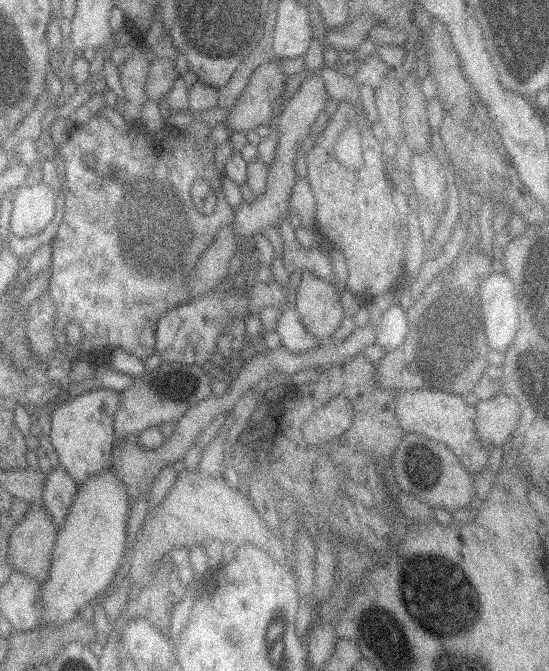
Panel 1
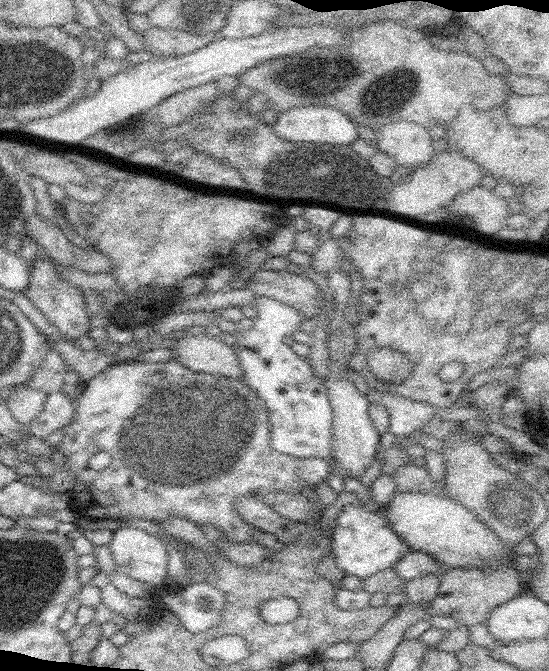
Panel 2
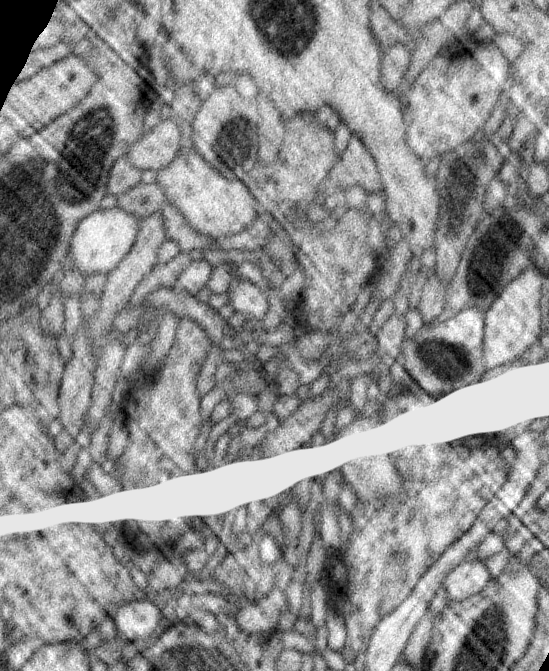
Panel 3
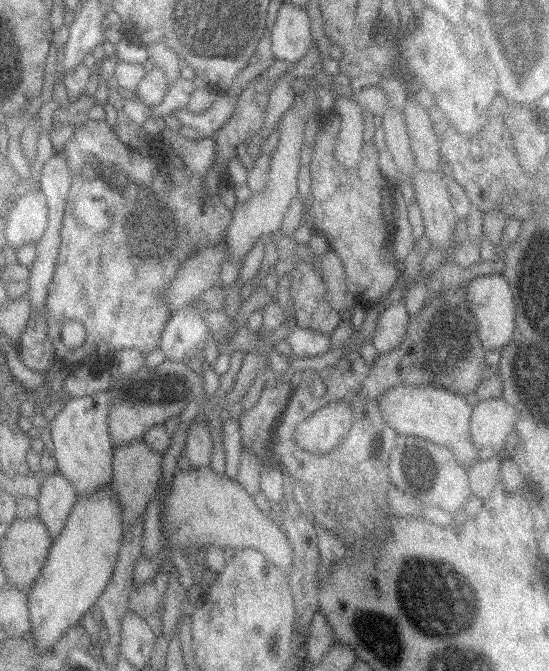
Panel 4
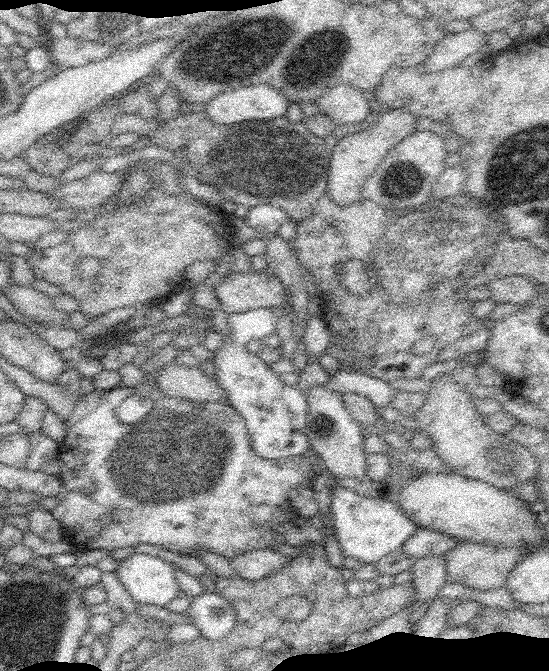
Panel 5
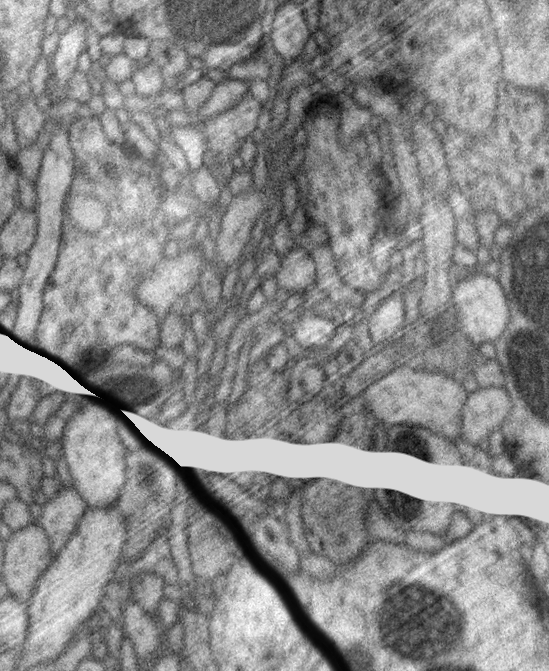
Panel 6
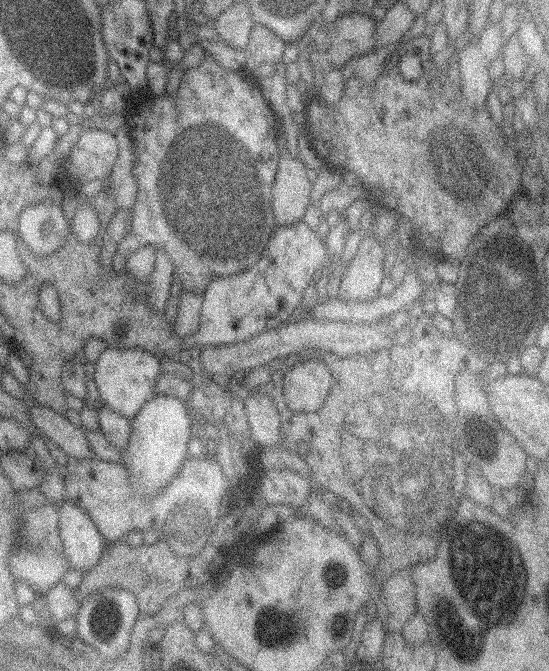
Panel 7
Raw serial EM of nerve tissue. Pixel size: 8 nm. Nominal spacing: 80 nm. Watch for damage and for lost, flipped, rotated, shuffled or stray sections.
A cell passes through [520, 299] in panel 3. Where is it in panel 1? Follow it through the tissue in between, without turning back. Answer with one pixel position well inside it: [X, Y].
[81, 430]

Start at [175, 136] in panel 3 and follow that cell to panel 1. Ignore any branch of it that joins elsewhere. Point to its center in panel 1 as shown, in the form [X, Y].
[495, 420]

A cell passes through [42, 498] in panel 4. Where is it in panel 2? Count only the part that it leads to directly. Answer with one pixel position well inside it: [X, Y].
[415, 565]

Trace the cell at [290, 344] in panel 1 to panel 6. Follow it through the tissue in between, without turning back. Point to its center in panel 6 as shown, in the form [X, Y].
[312, 333]

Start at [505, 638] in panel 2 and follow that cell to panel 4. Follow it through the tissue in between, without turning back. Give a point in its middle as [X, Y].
[10, 610]

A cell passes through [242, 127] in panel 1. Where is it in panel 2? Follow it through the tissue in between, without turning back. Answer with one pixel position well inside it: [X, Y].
[62, 305]

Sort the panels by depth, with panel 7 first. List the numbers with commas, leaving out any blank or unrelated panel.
7, 2, 5, 1, 4, 6, 3

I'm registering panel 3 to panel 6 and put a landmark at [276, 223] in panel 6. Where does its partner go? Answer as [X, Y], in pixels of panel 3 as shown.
[234, 425]

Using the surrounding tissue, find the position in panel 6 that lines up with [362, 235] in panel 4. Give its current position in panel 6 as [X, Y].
[360, 225]

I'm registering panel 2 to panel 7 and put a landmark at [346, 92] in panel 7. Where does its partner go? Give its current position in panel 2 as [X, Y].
[103, 286]

